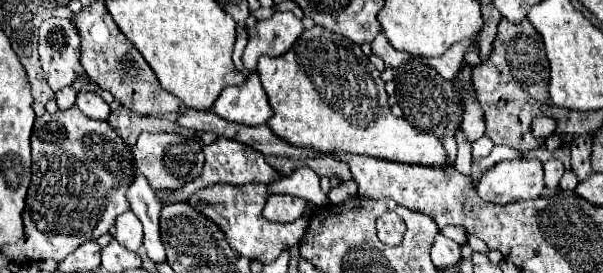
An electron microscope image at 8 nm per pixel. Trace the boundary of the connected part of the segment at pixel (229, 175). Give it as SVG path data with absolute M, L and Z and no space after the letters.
M217 139L213 141L211 145L205 145L203 147L203 153L205 153L205 167L203 167L203 173L201 177L197 177L195 181L187 183L183 187L185 195L191 195L199 189L205 189L205 187L213 187L215 183L229 183L229 185L243 185L243 183L251 183L251 181L257 181L257 183L265 183L269 185L271 181L277 181L281 175L265 161L265 157L261 155L261 151L245 145L245 143L239 143L239 141L231 141L231 139Z

